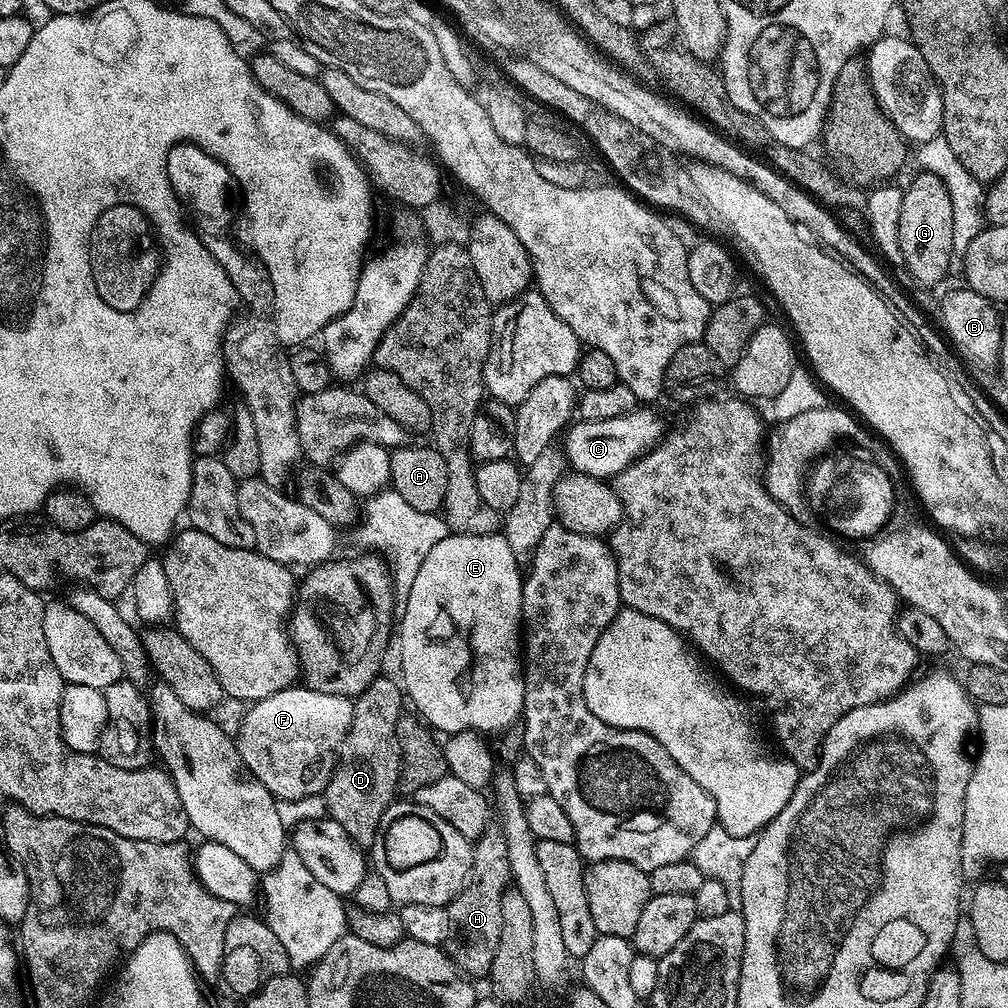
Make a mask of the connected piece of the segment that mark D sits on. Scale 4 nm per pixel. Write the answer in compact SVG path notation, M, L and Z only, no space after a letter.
M387 674L377 676L366 690L354 700L352 725L340 743L336 769L328 779L322 801L328 807L327 815L346 830L346 834L361 850L371 849L377 843L378 822L382 814L394 803L400 770L400 743L395 726L406 708L406 696L401 685Z

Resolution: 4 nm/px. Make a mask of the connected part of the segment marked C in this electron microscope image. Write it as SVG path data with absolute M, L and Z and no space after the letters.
M637 406L630 414L622 414L622 418L606 418L606 422L580 420L573 423L562 436L569 469L587 476L597 476L602 481L615 478L661 437L660 420L648 408L651 407Z

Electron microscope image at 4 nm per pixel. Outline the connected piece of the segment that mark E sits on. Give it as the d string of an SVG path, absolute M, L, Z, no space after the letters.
M449 534L426 554L426 562L418 566L418 574L414 578L414 586L410 586L407 596L403 597L404 613L398 616L398 640L400 636L400 672L404 675L402 688L407 699L417 708L415 711L437 733L451 734L453 732L473 729L481 734L499 734L510 724L519 719L524 710L524 665L522 663L522 617L524 615L524 581L522 570L516 566L518 558L507 546L503 534L494 536L457 536Z

